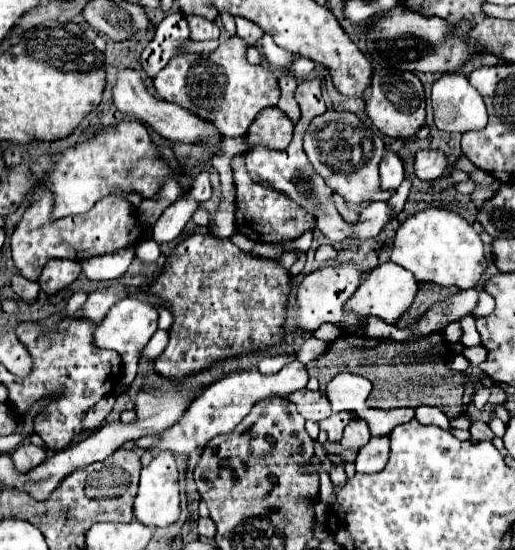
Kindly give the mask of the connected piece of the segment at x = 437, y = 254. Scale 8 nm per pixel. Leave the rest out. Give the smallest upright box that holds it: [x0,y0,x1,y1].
[391,207,487,289]

